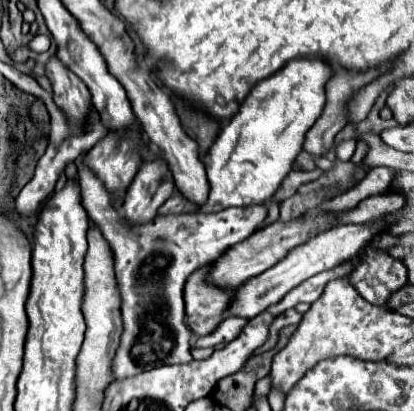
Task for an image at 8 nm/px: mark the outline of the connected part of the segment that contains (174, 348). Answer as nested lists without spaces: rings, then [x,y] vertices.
[[[78,170],[82,204],[88,216],[100,226],[104,238],[114,252],[116,280],[120,276],[122,296],[122,324],[124,332],[116,356],[112,360],[114,380],[132,378],[136,374],[160,368],[166,364],[184,364],[190,356],[190,330],[184,324],[184,298],[182,288],[192,272],[214,262],[222,250],[234,246],[254,234],[262,220],[268,216],[268,204],[254,204],[242,208],[226,208],[212,214],[180,214],[180,216],[156,216],[144,226],[128,224],[118,208],[112,208],[110,194],[104,194],[104,186],[88,174]]]

